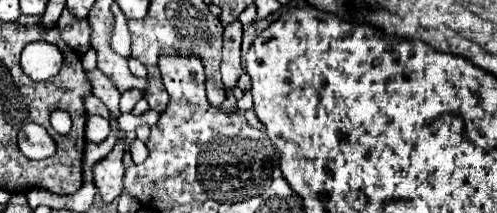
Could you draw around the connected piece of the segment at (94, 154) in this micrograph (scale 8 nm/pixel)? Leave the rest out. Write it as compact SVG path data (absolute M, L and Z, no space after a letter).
M111 131L105 141L100 144L95 144L86 140L84 149L84 160L83 160L83 172L84 172L84 182L93 182L92 170L94 167L94 162L102 160L106 157L115 146L118 137L125 138L126 134L124 131Z

